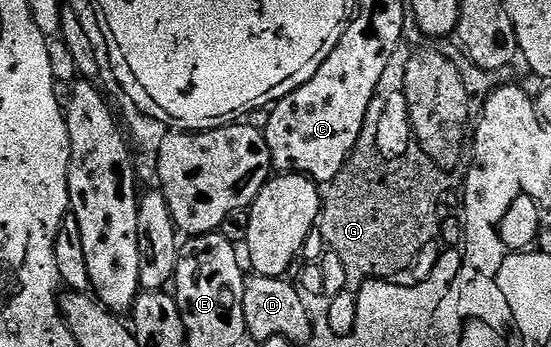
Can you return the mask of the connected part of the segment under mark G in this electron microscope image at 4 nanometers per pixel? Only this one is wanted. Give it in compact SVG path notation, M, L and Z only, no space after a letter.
M403 93L400 97L382 97L384 99L384 107L369 107L368 114L364 120L364 130L358 139L356 149L349 155L348 161L342 167L342 171L331 183L323 190L322 208L320 211L320 219L318 222L318 231L324 237L324 244L329 250L336 252L336 257L340 260L340 265L344 268L344 277L349 281L347 283L352 287L359 287L365 281L374 281L377 279L396 279L399 273L404 273L416 260L420 257L420 252L431 243L436 237L436 232L440 229L440 200L444 197L448 185L444 182L446 176L445 170L439 169L435 163L433 154L429 152L425 146L421 145L416 139L414 132L414 122L408 112L408 100Z

